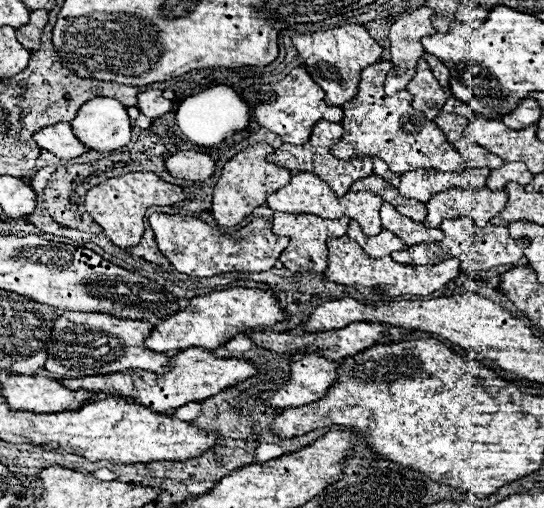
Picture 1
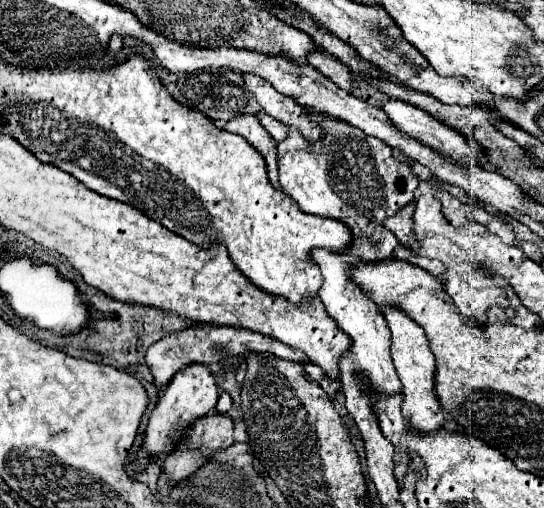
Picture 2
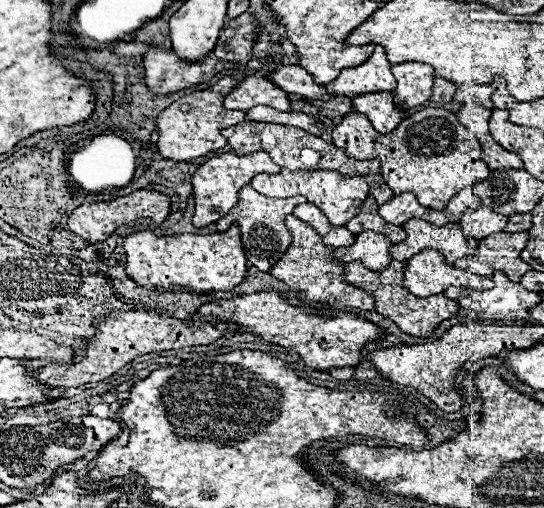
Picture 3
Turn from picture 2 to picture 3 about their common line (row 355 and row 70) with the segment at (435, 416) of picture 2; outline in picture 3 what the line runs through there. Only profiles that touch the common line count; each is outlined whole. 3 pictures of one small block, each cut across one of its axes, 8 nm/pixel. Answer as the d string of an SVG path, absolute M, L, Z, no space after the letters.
M402 62L392 66L392 74L398 82L394 104L398 108L414 108L430 98L432 82L434 82L434 70L428 64L422 62Z

